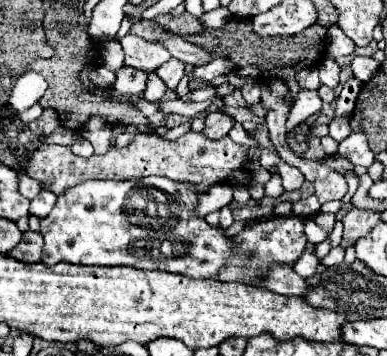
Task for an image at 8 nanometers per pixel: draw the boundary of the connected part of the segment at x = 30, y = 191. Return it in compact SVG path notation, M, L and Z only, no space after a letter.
M26 174L20 176L20 194L24 194L28 200L32 200L42 190L42 184Z

